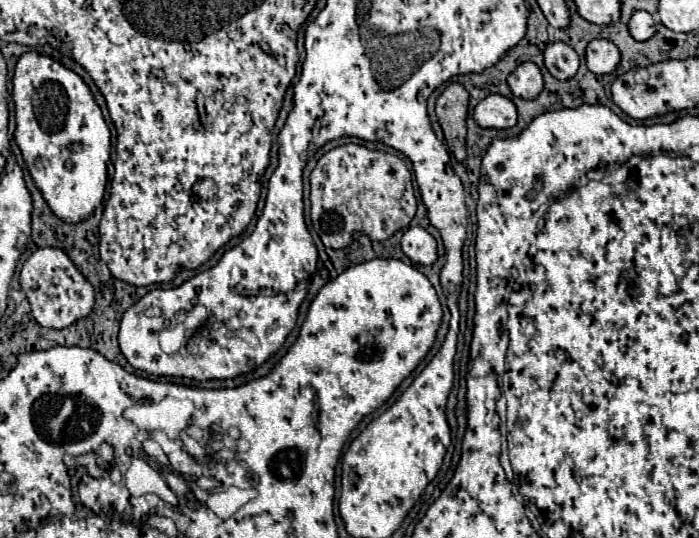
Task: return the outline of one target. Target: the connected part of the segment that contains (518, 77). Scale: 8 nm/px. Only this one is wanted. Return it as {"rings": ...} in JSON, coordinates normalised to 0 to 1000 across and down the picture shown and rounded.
{"rings":[[[761,113],[744,117],[727,139],[727,158],[730,158],[730,169],[738,180],[750,180],[750,184],[764,184],[775,169],[775,162],[778,162],[775,136],[773,136],[773,128]]]}

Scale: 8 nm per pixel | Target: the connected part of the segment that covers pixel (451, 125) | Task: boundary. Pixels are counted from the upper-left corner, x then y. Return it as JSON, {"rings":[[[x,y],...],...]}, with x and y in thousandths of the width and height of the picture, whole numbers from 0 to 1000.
{"rings":[[[649,151],[627,180],[624,214],[635,243],[638,266],[655,299],[667,296],[667,210],[670,173],[655,151]]]}

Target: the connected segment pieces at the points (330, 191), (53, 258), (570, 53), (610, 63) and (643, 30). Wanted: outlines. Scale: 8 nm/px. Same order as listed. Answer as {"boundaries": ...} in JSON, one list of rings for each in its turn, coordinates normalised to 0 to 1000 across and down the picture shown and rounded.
{"boundaries":[[[[509,266],[486,270],[455,296],[443,377],[449,426],[461,452],[475,463],[498,459],[506,433],[524,433],[529,444],[549,448],[569,426],[584,422],[595,396],[595,366],[584,307],[561,284],[532,281]]],[[[60,459],[49,467],[31,493],[29,530],[43,559],[46,586],[60,608],[92,612],[106,597],[129,584],[134,571],[134,533],[103,489],[103,481],[80,459]]],[[[795,76],[778,91],[778,117],[781,117],[781,128],[795,147],[807,151],[807,147],[815,147],[824,139],[827,121],[830,121],[830,106],[824,102],[824,95],[815,84]]],[[[850,72],[838,87],[838,121],[847,136],[876,136],[887,113],[884,87],[870,72]]],[[[907,20],[898,43],[898,54],[910,76],[921,76],[938,61],[938,43],[927,20]]]]}

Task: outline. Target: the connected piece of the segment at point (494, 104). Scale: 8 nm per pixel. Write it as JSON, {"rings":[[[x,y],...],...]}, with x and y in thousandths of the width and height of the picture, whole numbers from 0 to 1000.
{"rings":[[[704,173],[681,195],[678,221],[687,236],[707,236],[707,240],[735,236],[738,232],[738,195],[727,180],[715,173]]]}

